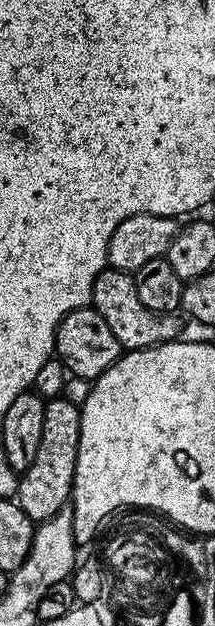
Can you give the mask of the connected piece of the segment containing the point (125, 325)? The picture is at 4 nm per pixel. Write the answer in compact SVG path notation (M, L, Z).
M105 266L92 283L91 307L96 308L98 314L102 314L102 319L110 325L110 330L114 338L118 338L121 349L152 348L156 344L168 344L171 340L181 339L181 317L146 310L146 306L142 306L142 301L138 299L136 281L131 272L120 272L117 268Z

